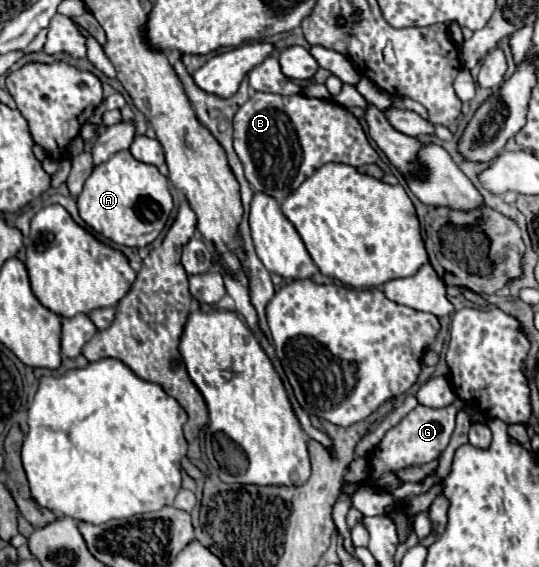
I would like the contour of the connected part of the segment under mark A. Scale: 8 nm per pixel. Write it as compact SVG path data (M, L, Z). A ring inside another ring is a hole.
M121 151L93 169L77 199L77 207L81 219L113 243L147 247L163 231L173 211L173 199L167 189L167 177L161 175L155 165L139 163L129 151Z

